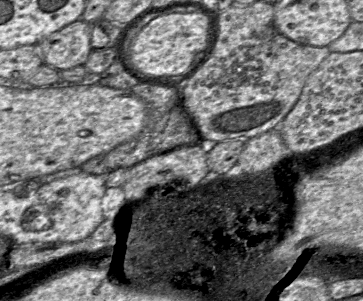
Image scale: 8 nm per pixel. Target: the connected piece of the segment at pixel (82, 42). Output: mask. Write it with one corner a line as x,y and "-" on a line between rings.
80,19
39,43
44,64
62,71
84,65
91,52
92,24

